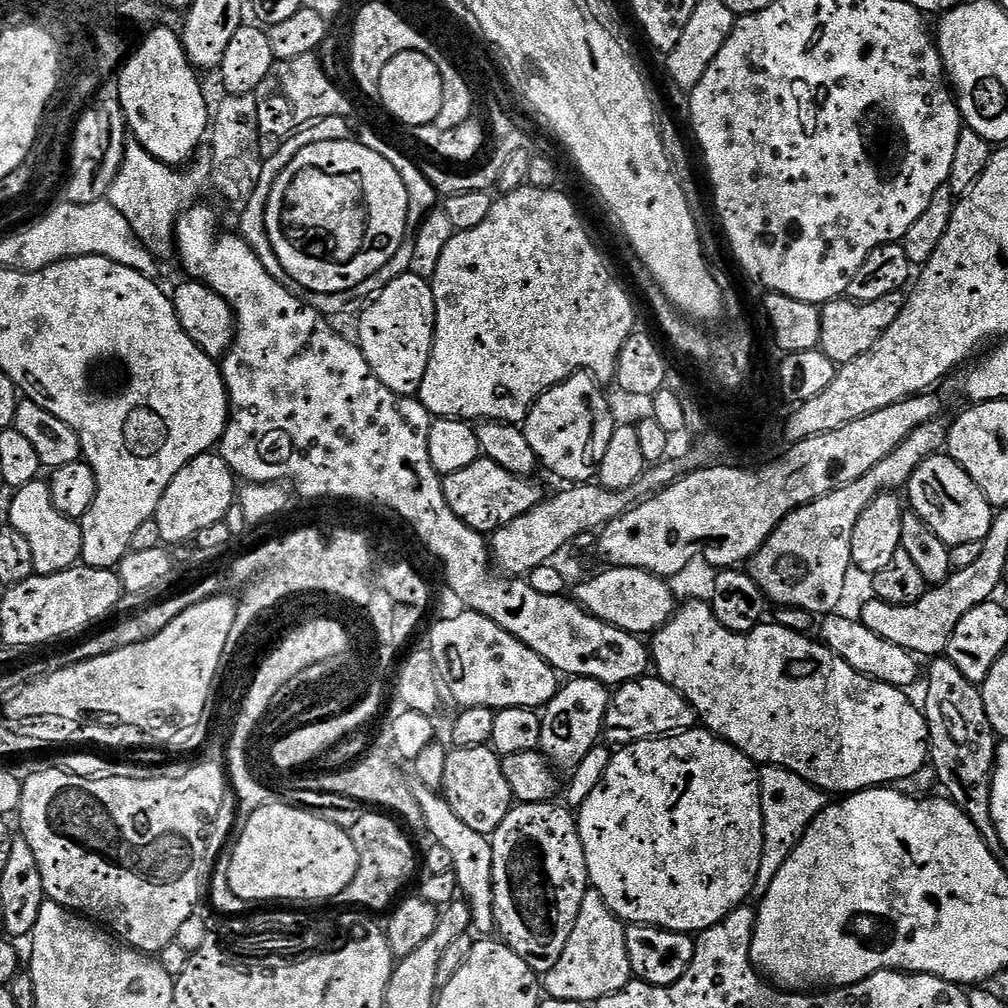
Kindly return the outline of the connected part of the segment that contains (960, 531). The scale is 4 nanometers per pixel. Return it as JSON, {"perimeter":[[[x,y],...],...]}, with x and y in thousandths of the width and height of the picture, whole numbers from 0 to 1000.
{"perimeter":[[[930,450],[917,456],[901,476],[899,489],[904,507],[941,542],[954,538],[974,538],[982,530],[986,511],[985,501],[974,490],[972,483],[954,466],[954,462],[939,450]]]}

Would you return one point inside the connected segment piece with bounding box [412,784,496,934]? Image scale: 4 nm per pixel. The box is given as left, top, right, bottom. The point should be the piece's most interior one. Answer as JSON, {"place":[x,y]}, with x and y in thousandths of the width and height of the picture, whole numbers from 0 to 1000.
{"place":[467,847]}

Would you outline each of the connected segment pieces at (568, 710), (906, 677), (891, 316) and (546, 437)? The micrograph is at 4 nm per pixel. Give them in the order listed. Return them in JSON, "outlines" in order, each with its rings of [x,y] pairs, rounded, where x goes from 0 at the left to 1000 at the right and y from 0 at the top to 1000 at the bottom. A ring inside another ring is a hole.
{"outlines":[[[[569,671],[561,674],[555,680],[550,692],[538,703],[538,732],[535,745],[540,747],[549,763],[566,764],[571,762],[585,748],[585,744],[592,741],[594,732],[599,726],[599,713],[605,693],[604,680],[593,677],[589,673]]],[[[828,609],[818,610],[814,615],[817,616],[814,619],[813,616],[812,619],[813,634],[824,647],[831,649],[831,653],[835,653],[835,657],[839,657],[839,661],[847,661],[847,665],[851,665],[851,669],[896,684],[914,674],[914,656],[906,648],[900,647],[895,641],[887,641],[887,637],[879,637],[879,633],[871,633],[871,629],[867,629],[867,625],[863,625],[852,615],[843,616]]],[[[896,289],[879,292],[879,296],[871,296],[868,300],[852,302],[849,298],[834,296],[823,298],[813,307],[814,315],[814,333],[813,346],[819,351],[819,355],[826,357],[829,362],[835,362],[859,351],[891,319],[897,307],[899,297]]],[[[571,369],[537,391],[524,406],[518,422],[533,457],[539,463],[541,460],[554,475],[568,481],[592,475],[601,442],[605,442],[605,431],[613,424],[613,417],[607,414],[607,405],[595,385],[598,384],[588,373]]]]}

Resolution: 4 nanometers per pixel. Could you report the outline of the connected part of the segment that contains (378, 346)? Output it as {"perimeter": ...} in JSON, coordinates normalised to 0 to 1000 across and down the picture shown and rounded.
{"perimeter":[[[404,270],[387,280],[387,284],[375,291],[364,305],[366,306],[357,313],[357,326],[354,327],[352,336],[367,367],[377,376],[379,383],[383,383],[393,393],[412,394],[417,388],[423,363],[427,359],[433,330],[433,301],[428,281],[415,276],[410,270]]]}

